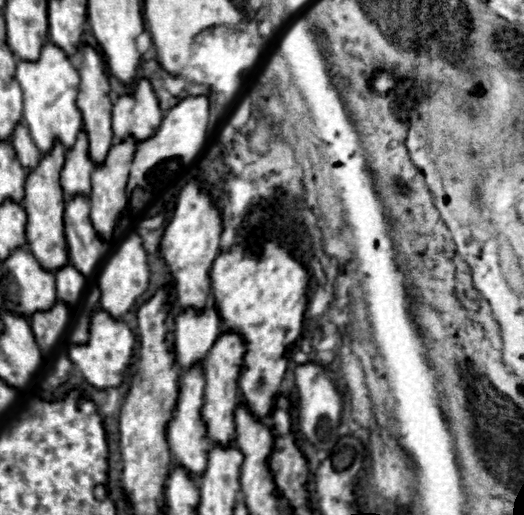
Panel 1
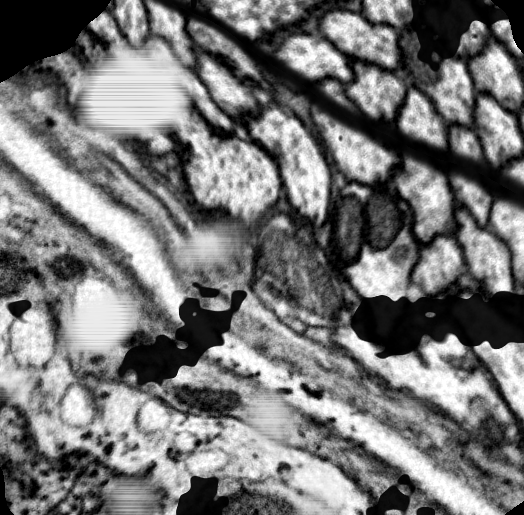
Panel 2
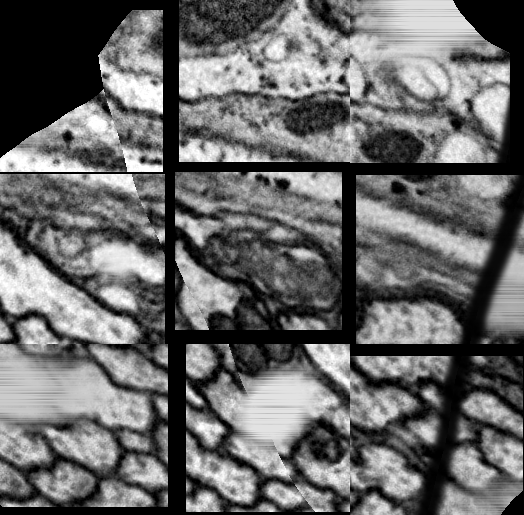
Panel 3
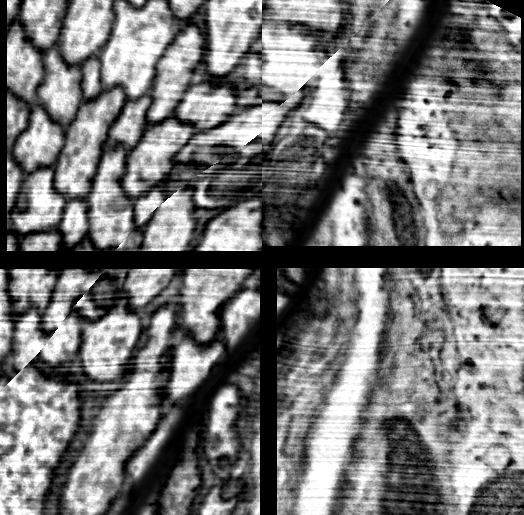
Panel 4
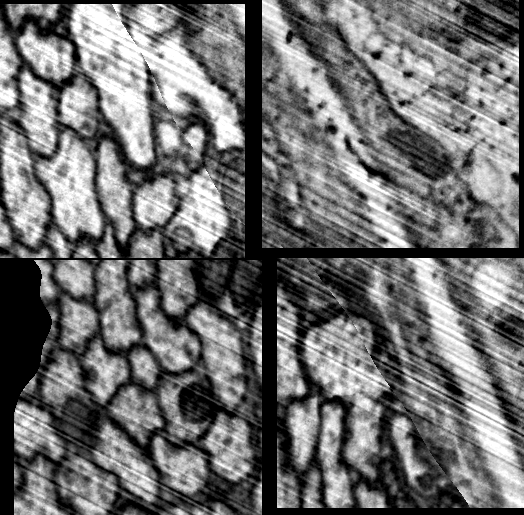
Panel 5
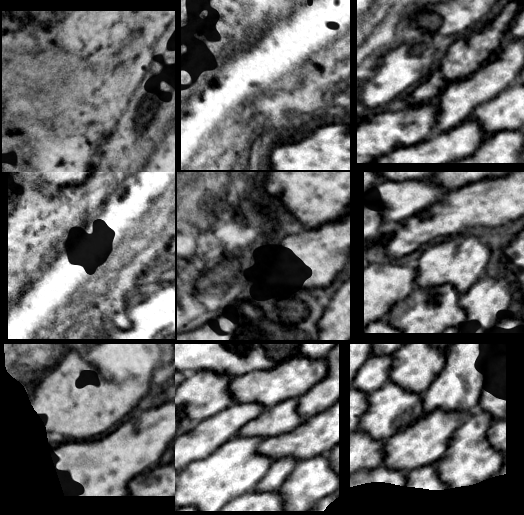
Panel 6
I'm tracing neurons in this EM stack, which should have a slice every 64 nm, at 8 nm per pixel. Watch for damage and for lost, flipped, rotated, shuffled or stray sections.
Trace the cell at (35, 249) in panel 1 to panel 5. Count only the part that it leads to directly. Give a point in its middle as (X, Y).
(120, 329)

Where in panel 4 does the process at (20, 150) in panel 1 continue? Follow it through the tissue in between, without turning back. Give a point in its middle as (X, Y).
(91, 85)

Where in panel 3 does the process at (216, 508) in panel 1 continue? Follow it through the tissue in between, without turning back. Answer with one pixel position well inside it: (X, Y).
(512, 456)

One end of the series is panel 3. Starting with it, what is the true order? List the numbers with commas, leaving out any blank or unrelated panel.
3, 2, 5, 4, 6, 1

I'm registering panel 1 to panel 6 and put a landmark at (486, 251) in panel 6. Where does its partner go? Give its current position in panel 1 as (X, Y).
(103, 395)

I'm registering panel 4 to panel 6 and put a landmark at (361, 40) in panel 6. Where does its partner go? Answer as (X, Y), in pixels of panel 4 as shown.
(297, 431)

